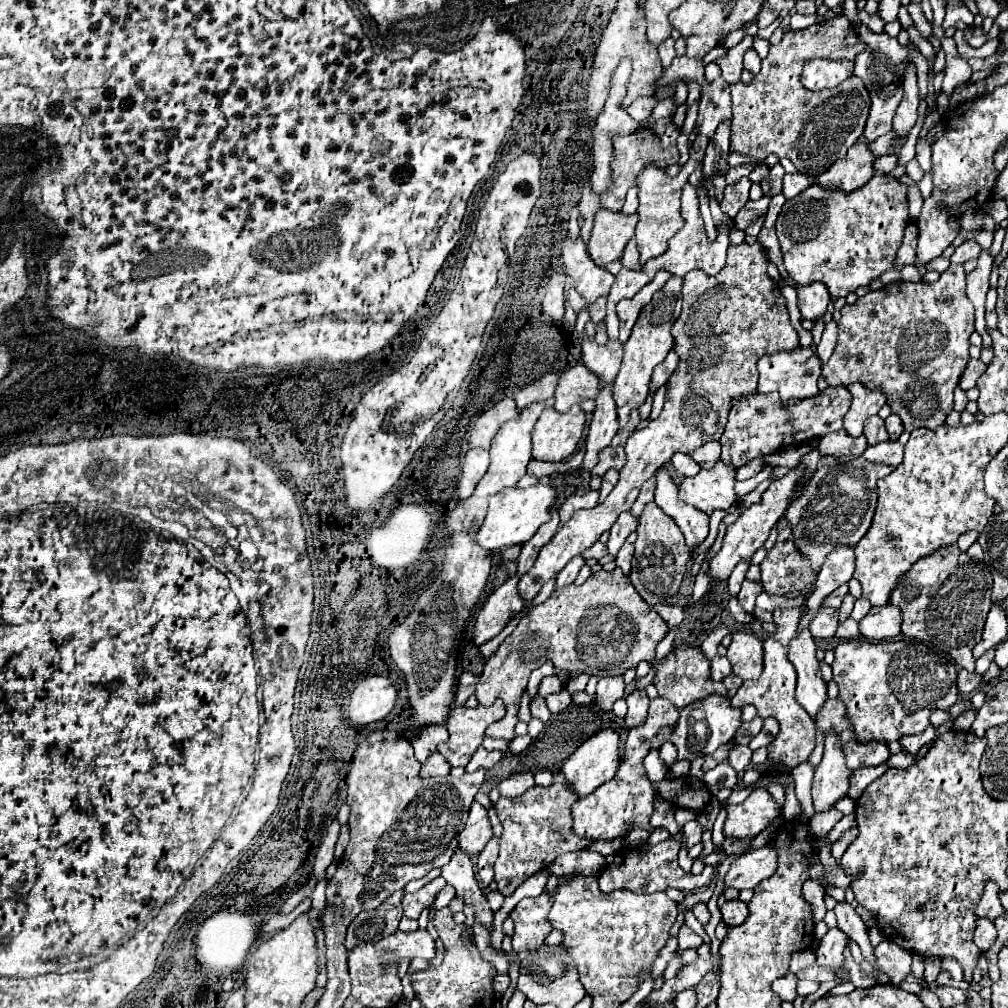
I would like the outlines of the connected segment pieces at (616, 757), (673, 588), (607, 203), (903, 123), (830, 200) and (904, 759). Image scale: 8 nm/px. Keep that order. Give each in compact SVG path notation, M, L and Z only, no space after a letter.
M600 730L588 738L562 766L562 774L574 792L584 798L604 782L612 780L620 766L620 736L612 730Z
M650 502L638 520L640 520L638 530L636 530L638 540L634 544L636 552L634 552L632 570L630 570L630 582L634 584L634 588L644 598L646 604L658 606L678 594L678 588L684 580L684 574L690 568L694 548L686 546L682 530L676 526L676 522L672 518L668 518L656 506L656 502Z
M640 128L628 136L616 136L612 138L612 146L614 146L614 160L612 160L612 190L608 190L608 194L602 194L600 200L602 200L602 208L608 208L608 210L614 210L614 212L620 212L622 204L624 204L624 198L626 198L626 192L630 190L630 186L634 184L636 176L640 174L640 170L646 166L646 164L655 164L657 167L663 167L666 169L669 164L678 163L679 151L675 145L669 146L663 149L660 146L660 138L648 130L648 128Z
M914 64L906 66L906 78L904 78L904 98L896 110L896 116L892 120L892 130L896 136L906 136L918 118L918 86L916 86L916 68Z
M874 174L868 184L850 194L826 192L814 184L788 200L776 220L776 234L788 274L796 284L816 280L826 286L830 284L830 296L840 298L892 270L908 224L906 188L896 178Z
M892 754L888 764L894 766L894 768L906 768L908 764L914 764L918 760L918 756L914 754Z

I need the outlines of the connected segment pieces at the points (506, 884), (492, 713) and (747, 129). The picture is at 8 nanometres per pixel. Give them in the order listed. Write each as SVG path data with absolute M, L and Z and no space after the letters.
M558 772L554 774L550 786L532 786L532 790L526 790L518 798L500 798L494 804L496 814L500 814L500 822L504 826L500 836L500 856L494 866L496 876L500 878L496 884L504 896L510 896L524 880L536 872L546 870L560 854L586 850L594 842L592 838L576 836L572 830L570 808L576 800L576 794L568 790L568 782L564 782L564 776Z
M496 700L492 706L452 708L452 714L446 720L450 738L438 746L438 752L450 766L466 766L480 748L486 728L504 718L504 714L504 702L500 700Z
M834 16L804 30L788 30L784 40L770 48L770 54L762 60L760 74L750 84L736 82L730 86L734 114L730 150L758 160L764 160L768 154L788 156L798 172L808 178L816 178L836 160L844 158L846 150L864 132L870 110L868 90L862 86L860 92L846 94L844 82L830 90L810 92L800 84L800 72L808 58L854 60L864 48L854 26L844 16Z

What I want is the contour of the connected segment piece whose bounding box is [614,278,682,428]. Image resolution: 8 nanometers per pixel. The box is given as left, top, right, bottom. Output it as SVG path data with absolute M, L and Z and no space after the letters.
M670 278L664 284L664 288L652 296L652 302L642 308L642 312L636 320L636 326L632 330L632 336L624 344L624 360L622 360L620 372L614 382L614 400L618 406L620 428L626 426L626 422L630 418L630 410L644 404L644 400L648 396L648 384L650 384L654 366L664 362L664 358L668 356L668 352L674 346L674 338L672 338L670 330L672 330L672 322L680 316L680 306L682 306L680 294L682 294L682 278Z

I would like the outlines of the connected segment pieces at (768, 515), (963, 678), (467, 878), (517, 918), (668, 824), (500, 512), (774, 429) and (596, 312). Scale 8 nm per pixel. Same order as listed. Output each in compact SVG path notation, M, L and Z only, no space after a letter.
M796 466L790 474L786 474L784 478L778 478L776 482L772 482L772 484L768 486L768 490L762 494L760 502L752 504L746 512L742 512L742 516L740 516L734 524L728 526L728 532L726 532L722 550L720 550L720 552L710 560L710 564L708 564L710 586L718 586L720 582L728 580L728 576L732 574L732 570L734 570L734 566L736 566L738 562L750 560L750 558L756 554L756 550L764 546L764 542L766 542L772 526L784 516L784 512L786 512L786 508L788 508L788 504L790 504L790 498L792 498L792 494L794 494L796 480L798 480L800 476L804 476L804 472L806 472L804 466Z
M958 670L958 682L956 684L958 684L960 694L970 694L982 686L982 676L978 676L976 672Z
M456 850L452 860L442 868L440 876L450 886L456 888L456 894L464 900L466 906L476 908L476 920L490 928L494 912L490 910L490 904L488 904L484 892L480 890L480 884L474 878L474 868L472 868L470 858L462 850Z
M546 890L538 898L524 898L512 910L514 920L514 950L524 956L526 952L538 950L544 938L550 934L552 924L548 922L548 912L552 908L552 898L548 898Z
M656 797L655 799L650 825L654 828L664 827L672 835L680 834L680 832L682 832L674 819L673 806L660 797Z
M530 486L526 490L522 488L506 488L500 494L490 498L490 506L488 506L488 514L484 524L478 530L478 544L488 550L488 552L498 552L502 548L508 546L522 546L526 544L534 532L540 528L540 524L548 522L550 518L550 506L556 500L556 490L552 486Z
M844 386L826 388L814 398L792 400L788 406L782 404L778 394L752 394L752 398L732 400L728 426L720 438L722 462L740 468L758 456L772 454L786 446L800 446L810 438L822 438L824 434L842 428L842 418L848 412L848 406L850 392Z
M598 298L592 306L590 306L590 322L600 324L606 320L606 298Z

